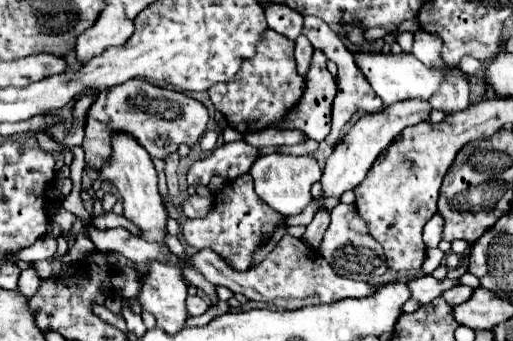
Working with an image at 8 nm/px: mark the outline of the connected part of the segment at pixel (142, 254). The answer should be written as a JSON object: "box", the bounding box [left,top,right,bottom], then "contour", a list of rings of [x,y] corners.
{"box":[84,223,160,265],"contour":[[[88,223],[84,227],[88,229],[88,235],[92,237],[96,249],[102,253],[112,253],[112,251],[122,253],[136,265],[144,265],[148,259],[160,259],[160,247],[156,247],[156,243],[148,243],[146,239],[134,237],[122,227],[106,231],[98,231]]]}

